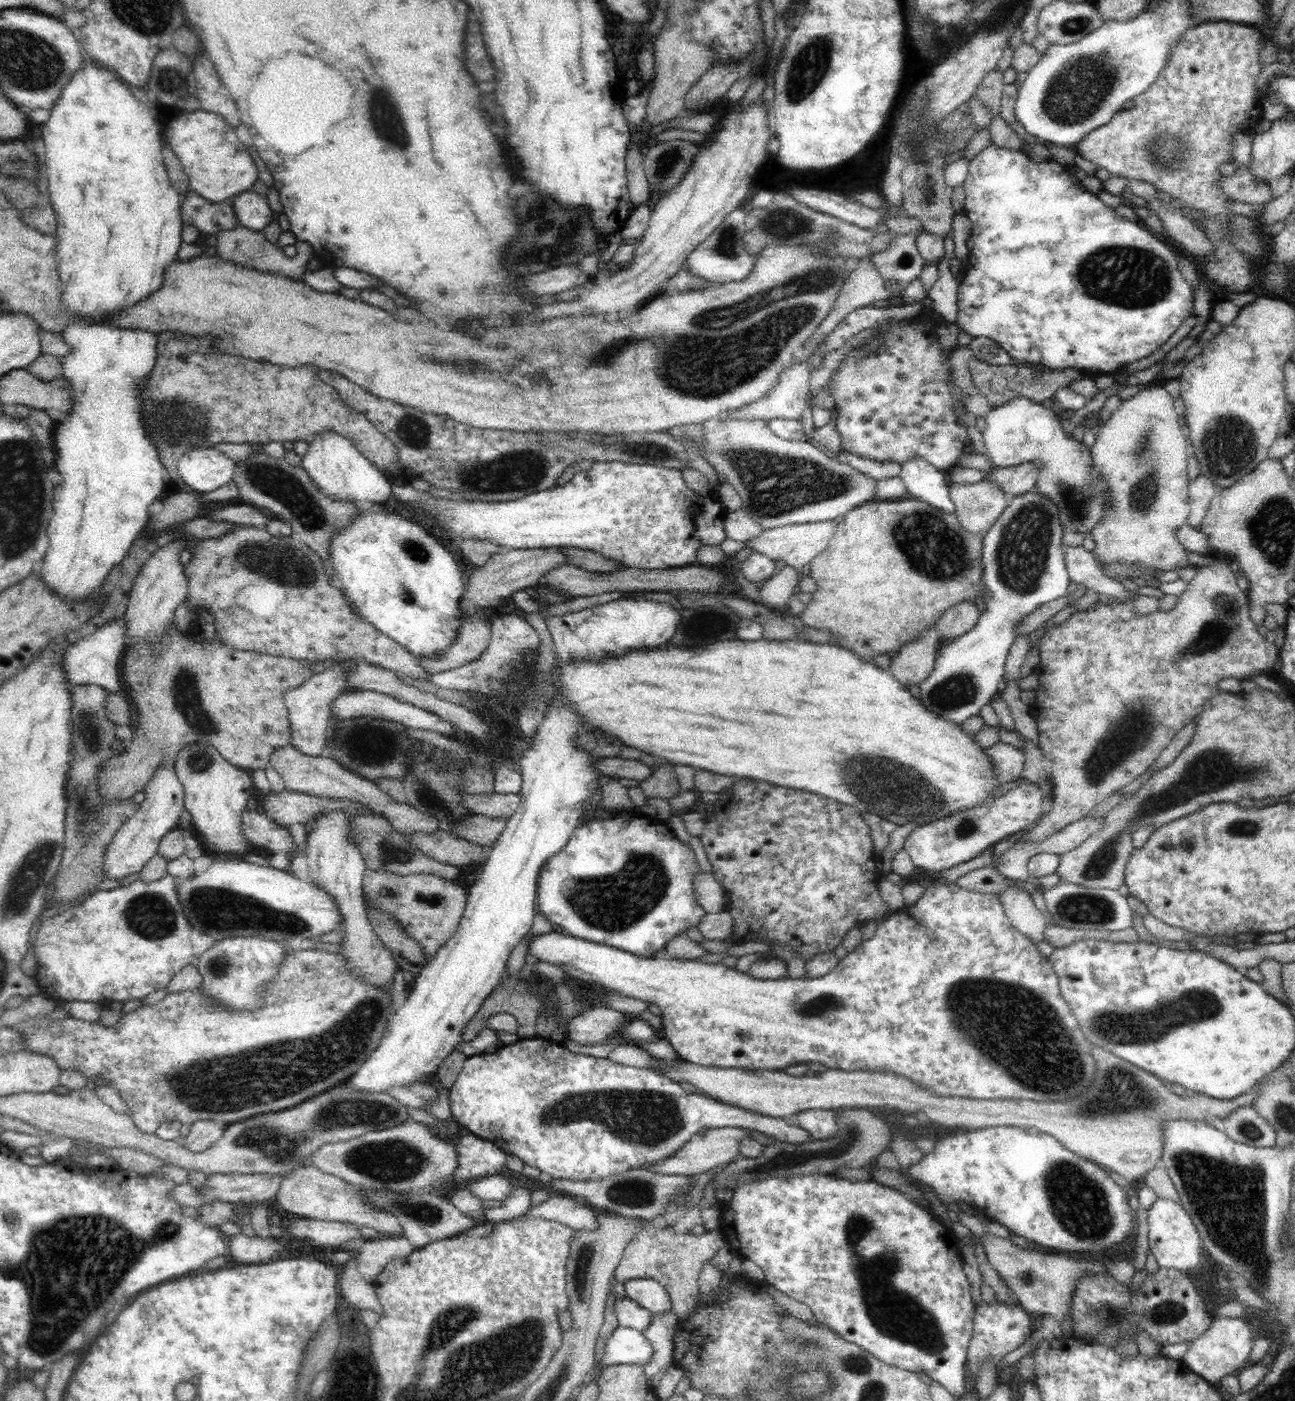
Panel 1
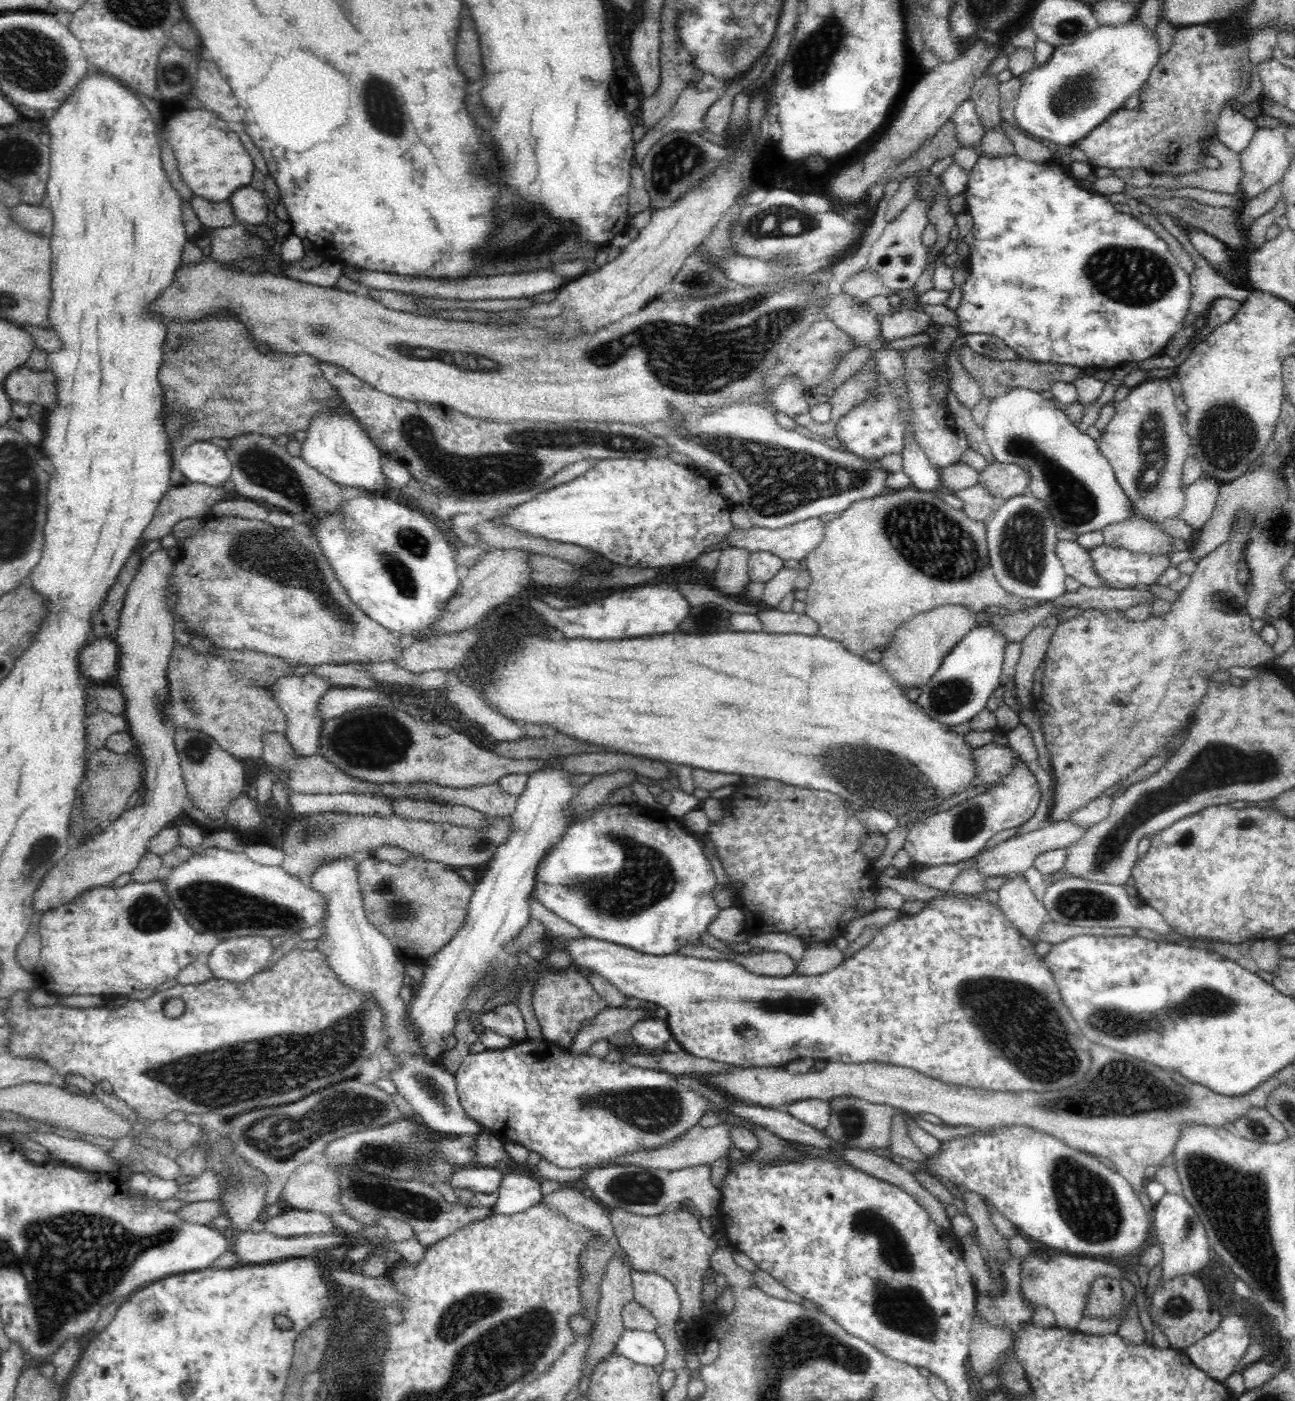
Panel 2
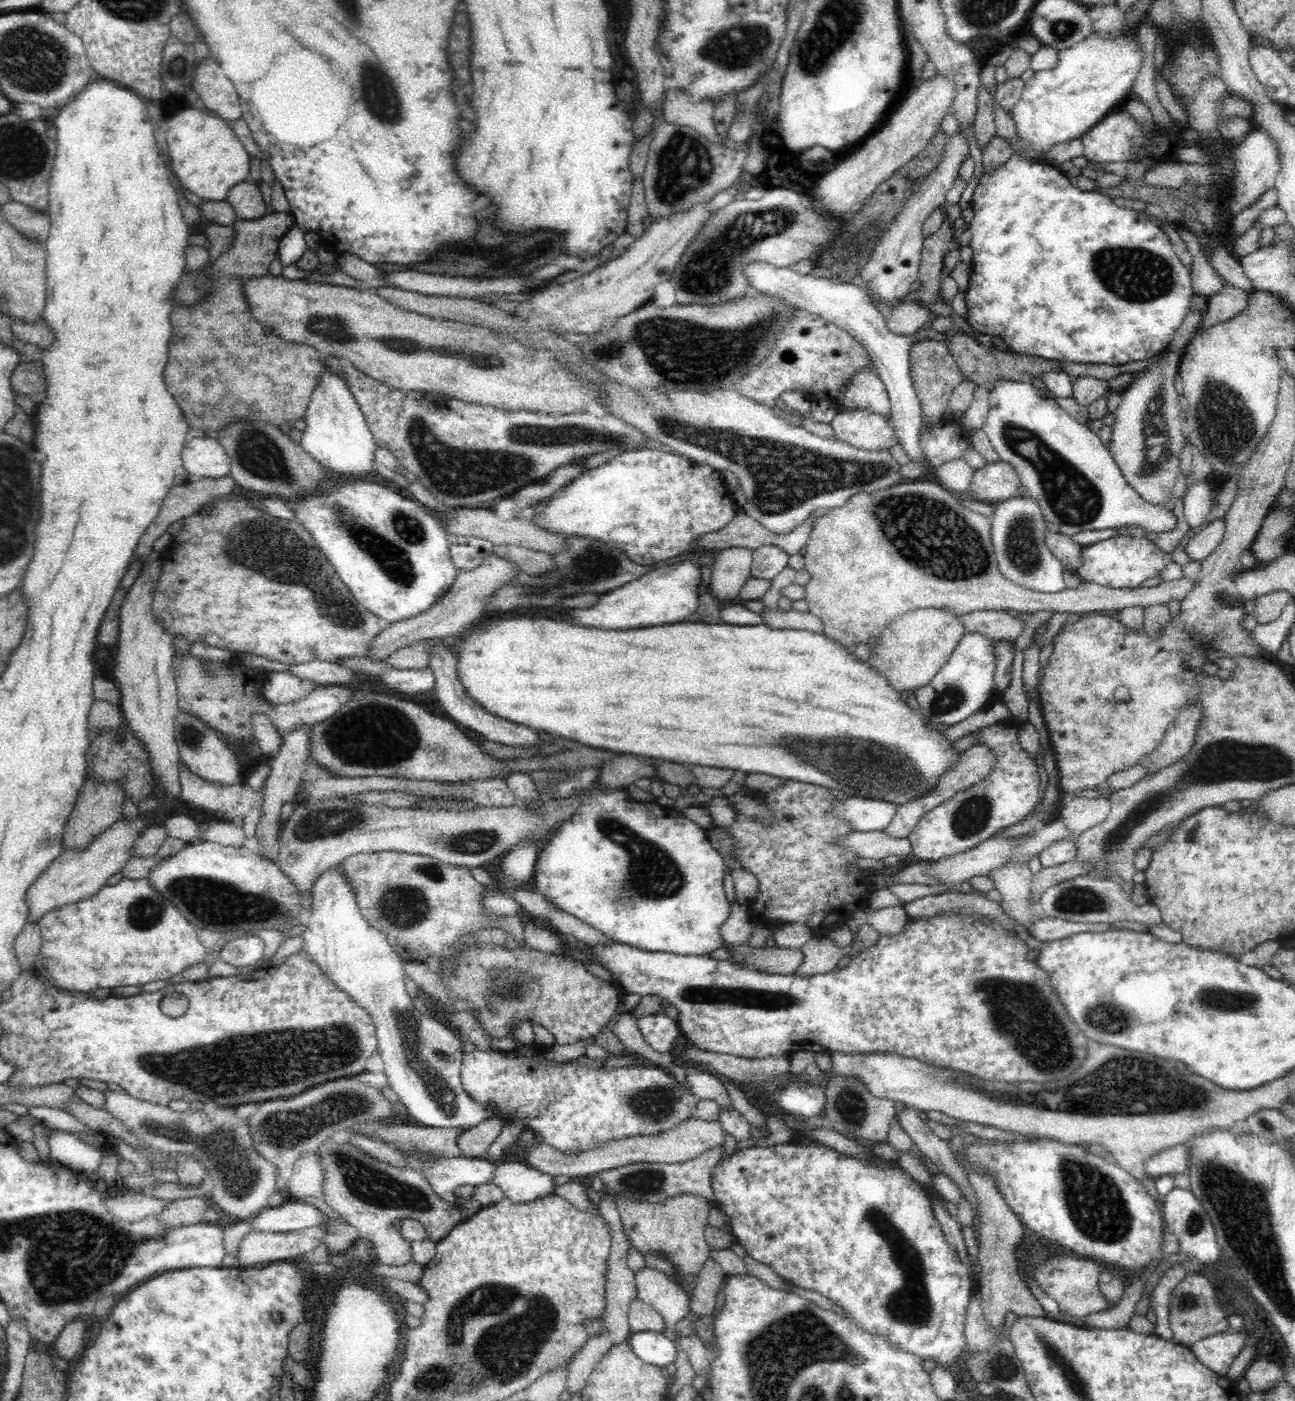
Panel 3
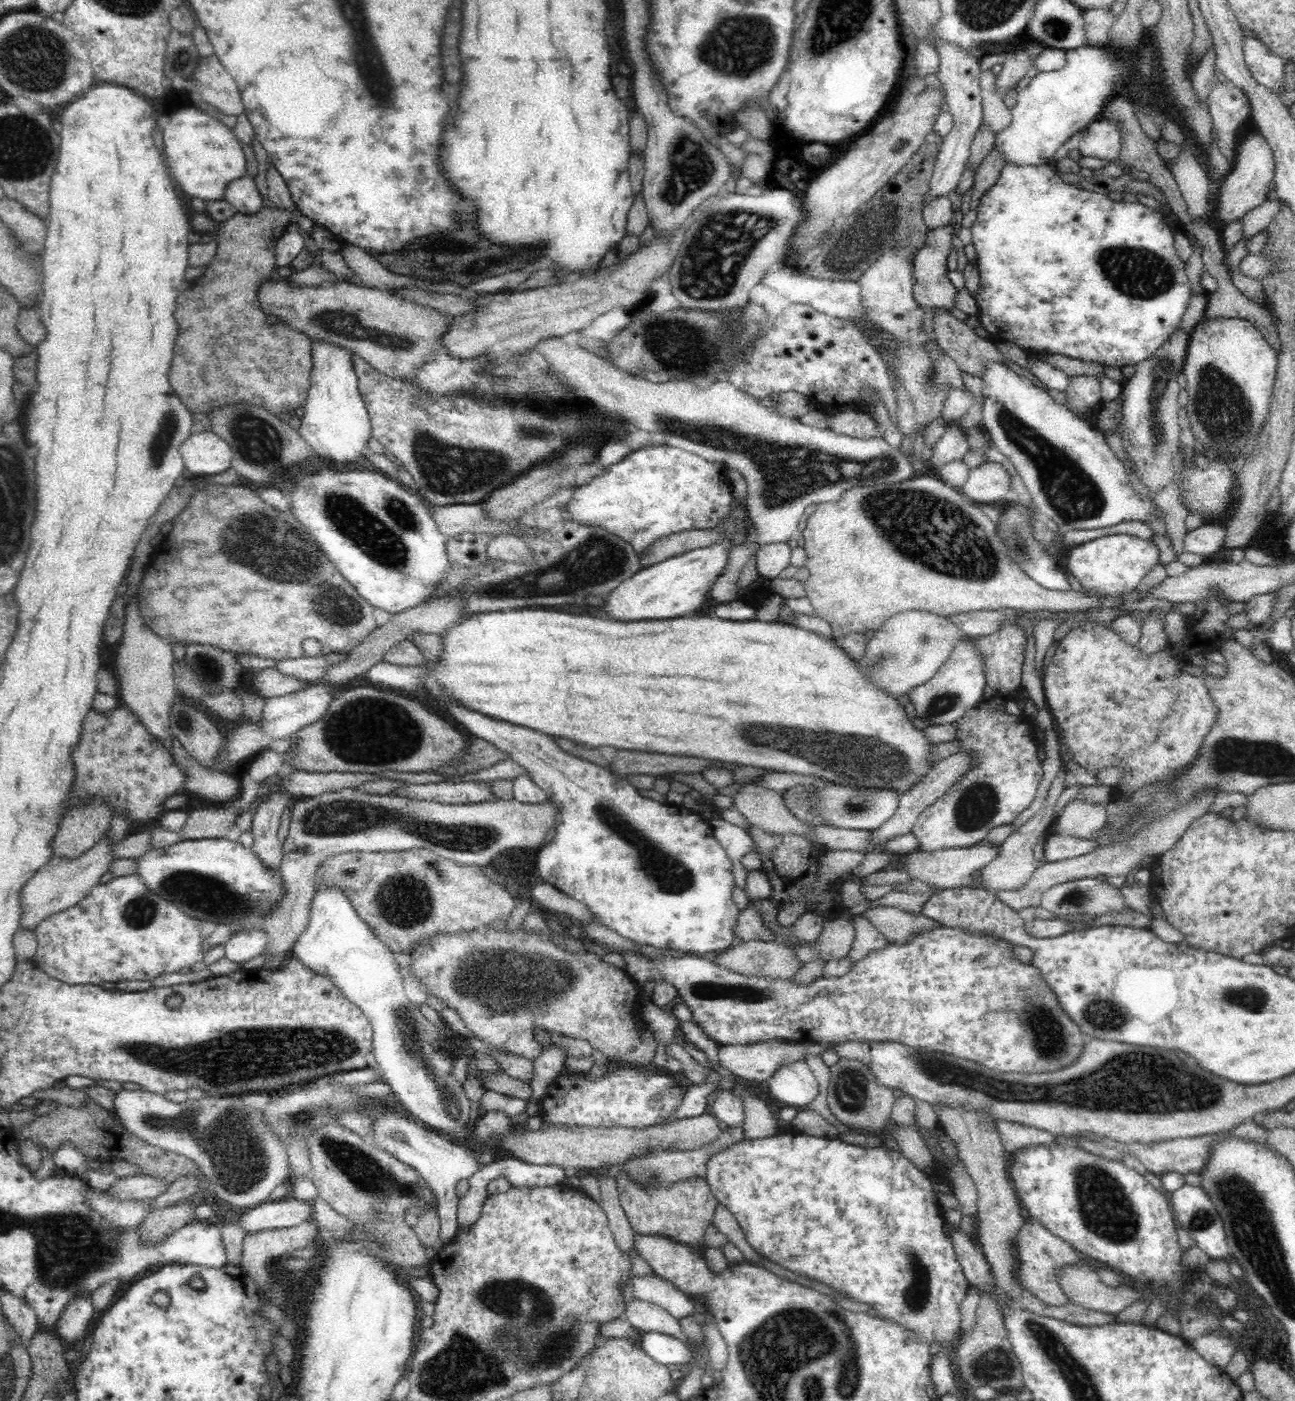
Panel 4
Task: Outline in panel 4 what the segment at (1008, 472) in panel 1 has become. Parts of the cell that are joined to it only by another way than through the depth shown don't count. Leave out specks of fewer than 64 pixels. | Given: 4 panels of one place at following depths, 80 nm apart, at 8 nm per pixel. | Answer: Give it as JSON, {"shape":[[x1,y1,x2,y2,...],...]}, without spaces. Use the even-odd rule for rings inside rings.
{"shape":[[983,463,969,471,967,484,961,493,977,504,993,503,1012,498,1011,475,1002,464]]}

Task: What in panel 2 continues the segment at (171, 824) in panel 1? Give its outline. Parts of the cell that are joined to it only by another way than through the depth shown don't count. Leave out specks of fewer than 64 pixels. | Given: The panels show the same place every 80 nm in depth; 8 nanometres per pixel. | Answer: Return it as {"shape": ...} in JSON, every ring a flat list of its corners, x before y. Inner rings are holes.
{"shape":[[160,547,142,561,140,570,129,584,116,632,119,645,116,686,125,698,128,733,145,761,144,794,137,806,124,809,118,819,104,827,103,833,94,835,78,847,71,845,64,858,45,874,35,890,32,898,34,911,51,911,71,903,72,898,82,890,111,886,118,876,130,874,148,853,150,840,170,827,184,812,182,804,187,790,174,744,174,729,156,710,156,696,164,698,170,692,164,672,175,640,172,635,172,606,175,606,176,592,173,592,169,580,176,571,176,564,167,551]]}

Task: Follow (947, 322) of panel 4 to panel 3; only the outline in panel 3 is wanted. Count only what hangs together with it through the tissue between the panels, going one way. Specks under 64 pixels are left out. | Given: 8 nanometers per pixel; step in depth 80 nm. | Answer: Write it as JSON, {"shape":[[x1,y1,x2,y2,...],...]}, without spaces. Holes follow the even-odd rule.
{"shape":[[952,334,945,343,948,345,948,350,957,362,963,376,974,381,978,387,989,391,992,390,993,384,1000,379,1041,385,1043,376,1050,371,1055,371,1056,373,1065,372,1063,363,1044,360,1040,357,1027,357,1014,352,1002,353,999,349,988,349,978,345,970,335]]}

